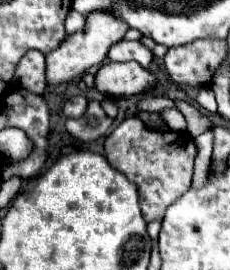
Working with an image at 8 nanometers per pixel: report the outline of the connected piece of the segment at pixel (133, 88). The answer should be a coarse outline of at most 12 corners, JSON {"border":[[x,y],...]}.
{"border":[[109,62],[95,86],[109,96],[155,88],[157,76],[137,62]]}

